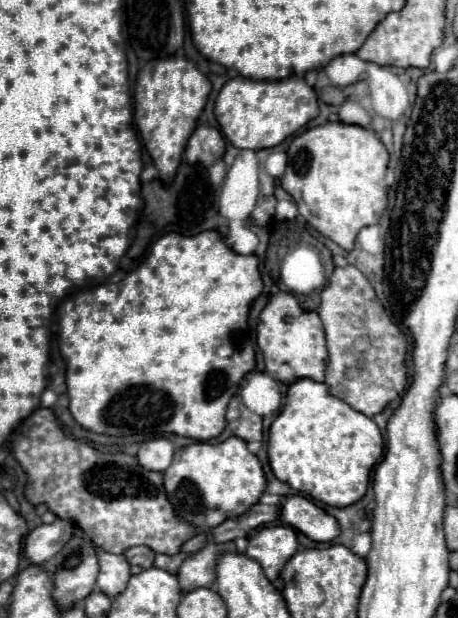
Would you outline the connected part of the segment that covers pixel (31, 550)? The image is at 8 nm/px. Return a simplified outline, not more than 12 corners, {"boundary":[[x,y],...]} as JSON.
{"boundary":[[71,519],[39,525],[25,537],[25,557],[41,565],[73,535]]}

